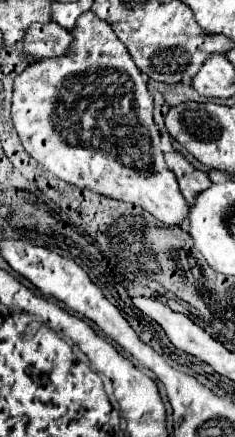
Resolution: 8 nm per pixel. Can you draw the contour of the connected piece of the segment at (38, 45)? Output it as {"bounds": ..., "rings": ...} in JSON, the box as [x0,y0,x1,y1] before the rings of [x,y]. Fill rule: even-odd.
{"bounds":[25,23,71,57],"rings":[[[33,23],[25,31],[25,53],[31,57],[63,55],[71,45],[71,35],[57,23]]]}

